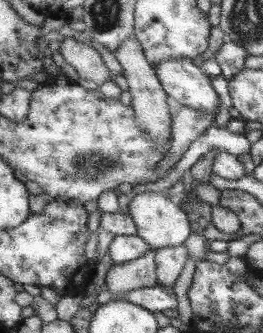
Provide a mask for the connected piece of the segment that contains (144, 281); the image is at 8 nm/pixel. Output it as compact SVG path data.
M148 249L143 257L113 265L107 272L104 288L115 296L115 300L125 300L125 294L130 291L158 285L157 269L157 250Z

